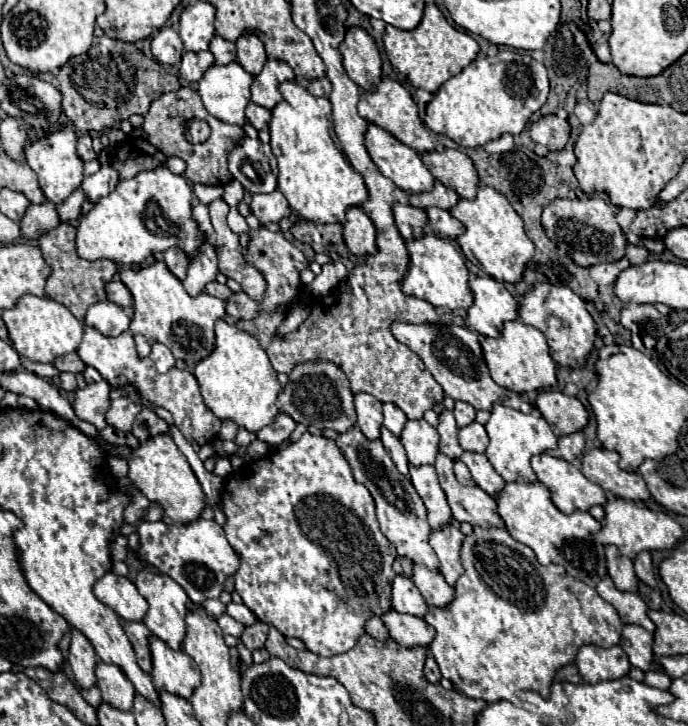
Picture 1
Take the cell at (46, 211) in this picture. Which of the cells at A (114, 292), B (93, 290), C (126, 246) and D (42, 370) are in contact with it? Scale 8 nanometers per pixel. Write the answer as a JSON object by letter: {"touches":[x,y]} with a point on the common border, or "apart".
{"A":"apart","B":{"touches":[47,231]},"C":"apart","D":"apart"}

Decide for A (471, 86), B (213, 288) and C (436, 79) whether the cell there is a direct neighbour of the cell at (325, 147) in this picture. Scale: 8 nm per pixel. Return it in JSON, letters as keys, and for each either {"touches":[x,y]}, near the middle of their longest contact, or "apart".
{"A":"apart","B":"apart","C":"apart"}

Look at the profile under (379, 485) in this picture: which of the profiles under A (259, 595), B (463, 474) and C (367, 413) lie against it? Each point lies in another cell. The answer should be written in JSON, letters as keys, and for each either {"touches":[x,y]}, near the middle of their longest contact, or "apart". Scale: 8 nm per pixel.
{"A":{"touches":[370,495]},"B":"apart","C":{"touches":[364,433]}}

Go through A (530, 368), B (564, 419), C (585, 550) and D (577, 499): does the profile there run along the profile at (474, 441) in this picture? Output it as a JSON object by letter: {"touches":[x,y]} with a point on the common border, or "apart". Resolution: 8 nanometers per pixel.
{"A":"apart","B":"apart","C":"apart","D":"apart"}

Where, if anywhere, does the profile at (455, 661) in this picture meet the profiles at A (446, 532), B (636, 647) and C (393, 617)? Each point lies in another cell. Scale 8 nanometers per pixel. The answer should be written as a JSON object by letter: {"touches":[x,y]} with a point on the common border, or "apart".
{"A":{"touches":[460,561]},"B":{"touches":[620,634]},"C":{"touches":[432,627]}}

